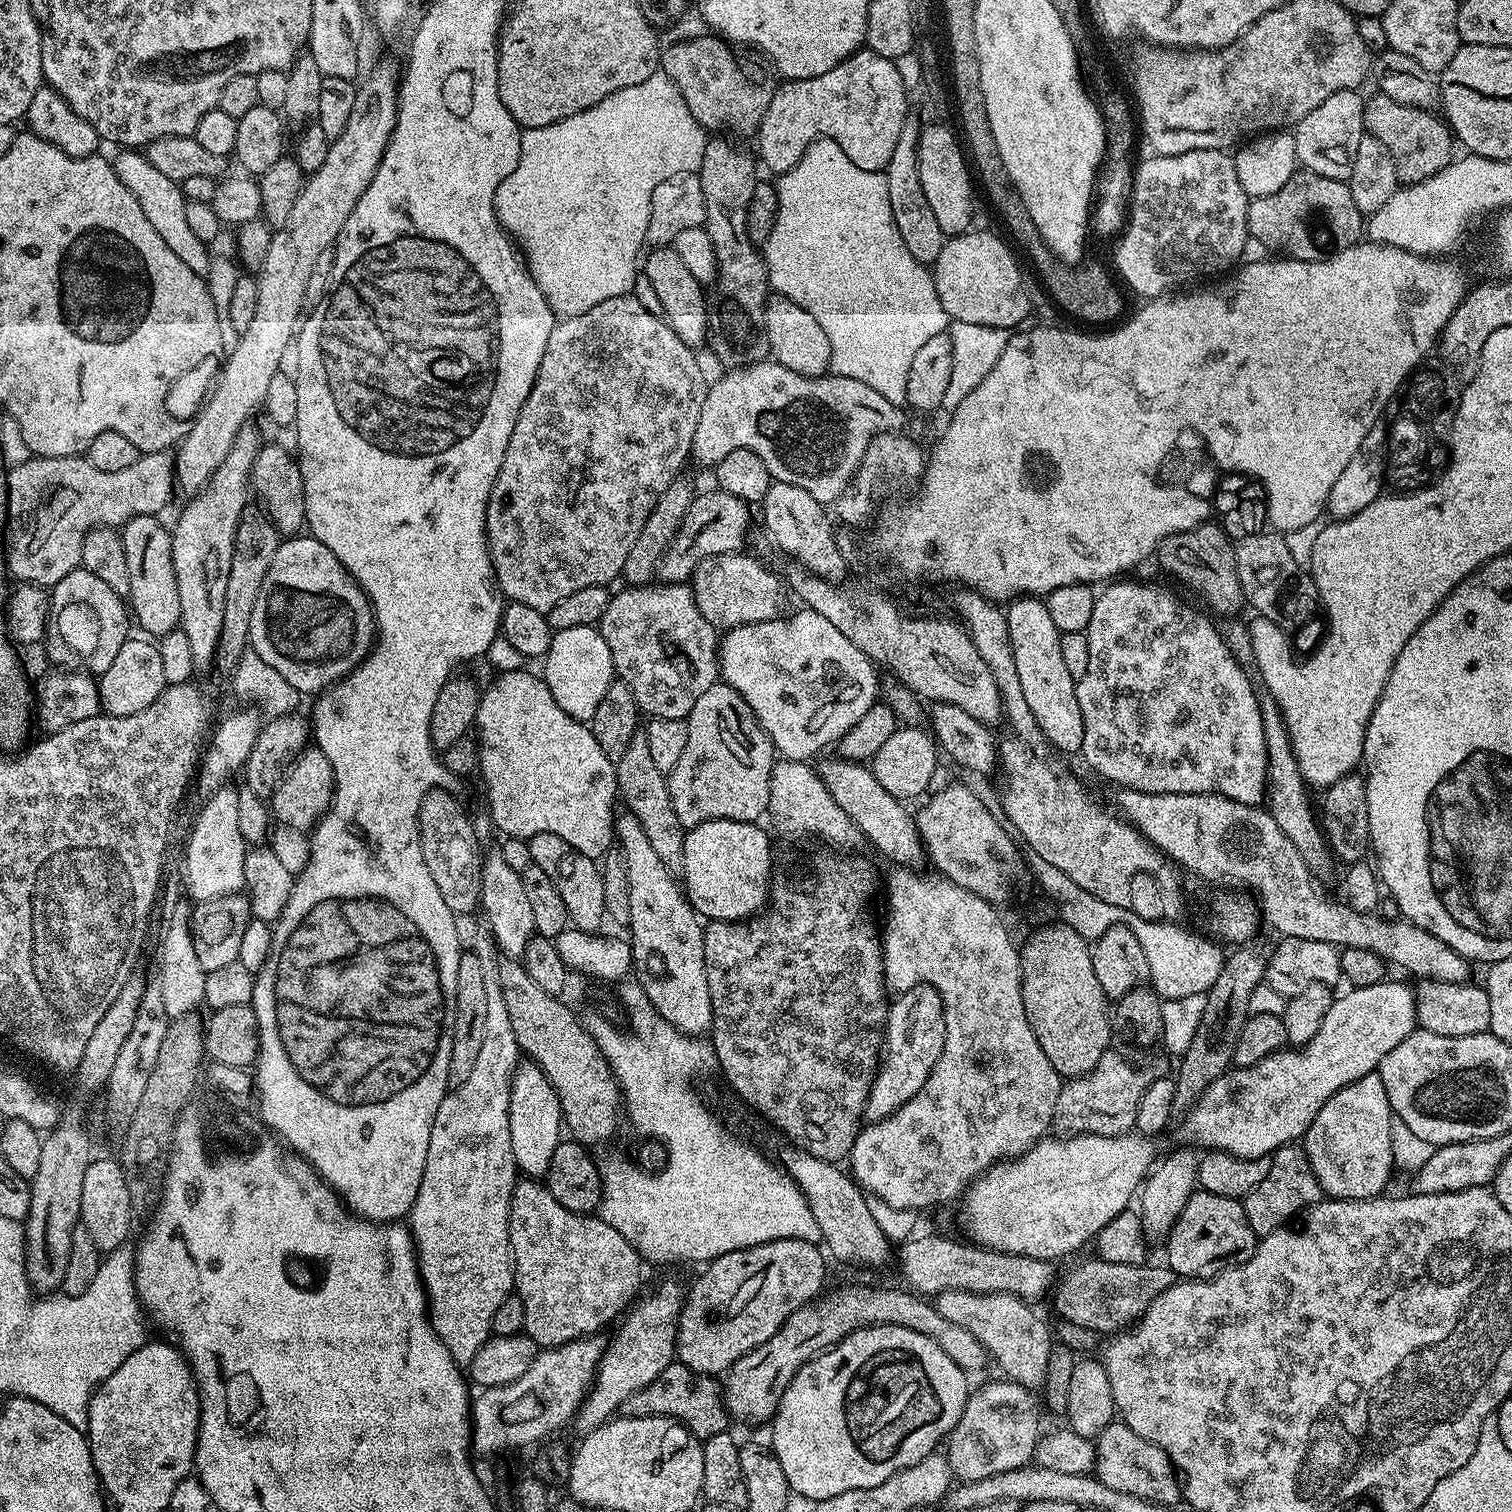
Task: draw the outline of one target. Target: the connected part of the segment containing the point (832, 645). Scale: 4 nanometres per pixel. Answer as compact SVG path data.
M801 607L799 611L794 613L793 616L784 614L775 620L740 624L737 628L727 629L718 644L718 659L723 683L728 684L734 690L738 690L738 694L742 694L742 698L756 716L756 721L760 723L765 734L772 739L772 746L777 753L786 760L808 762L813 759L811 756L818 755L827 744L835 745L840 736L846 734L846 730L855 726L858 718L865 716L877 704L876 691L880 688L880 680L876 677L877 665L862 650L858 650L858 646L854 646L854 642L850 642L850 638L846 638L846 634L842 634L842 630L838 630L838 626L834 626L828 619L822 618L822 614L818 614L813 608Z

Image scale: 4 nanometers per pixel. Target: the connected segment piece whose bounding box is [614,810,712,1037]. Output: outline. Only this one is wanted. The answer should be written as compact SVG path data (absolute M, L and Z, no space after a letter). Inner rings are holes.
M621 811L614 825L614 840L620 844L629 887L630 943L634 972L654 1010L687 1036L703 1037L712 1027L710 986L706 986L704 924L692 909L670 869L657 857L634 813Z

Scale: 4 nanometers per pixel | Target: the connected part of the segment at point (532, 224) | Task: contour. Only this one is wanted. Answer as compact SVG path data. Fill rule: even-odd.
M663 74L646 78L646 82L638 82L638 86L626 86L626 90L618 90L602 98L602 102L590 106L590 110L582 110L570 118L562 118L562 122L521 131L518 166L514 166L514 174L507 176L496 191L496 216L505 232L518 241L528 273L542 290L546 302L557 317L577 316L590 310L590 306L598 306L598 302L606 302L606 298L627 296L632 292L638 273L638 261L642 256L640 247L645 247L646 244L650 198L654 198L654 189L657 188L658 182L666 182L666 178L674 178L682 172L696 172L702 166L705 143L706 130L696 121L694 114L690 114L690 106L686 106L678 86L674 86L671 78Z

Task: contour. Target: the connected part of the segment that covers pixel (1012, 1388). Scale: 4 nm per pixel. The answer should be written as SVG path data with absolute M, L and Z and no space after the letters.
M1007 1378L999 1379L993 1384L982 1385L969 1395L962 1418L950 1433L952 1442L948 1448L946 1446L946 1455L957 1481L990 1478L1033 1463L1036 1442L1042 1435L1041 1405L1029 1389Z

